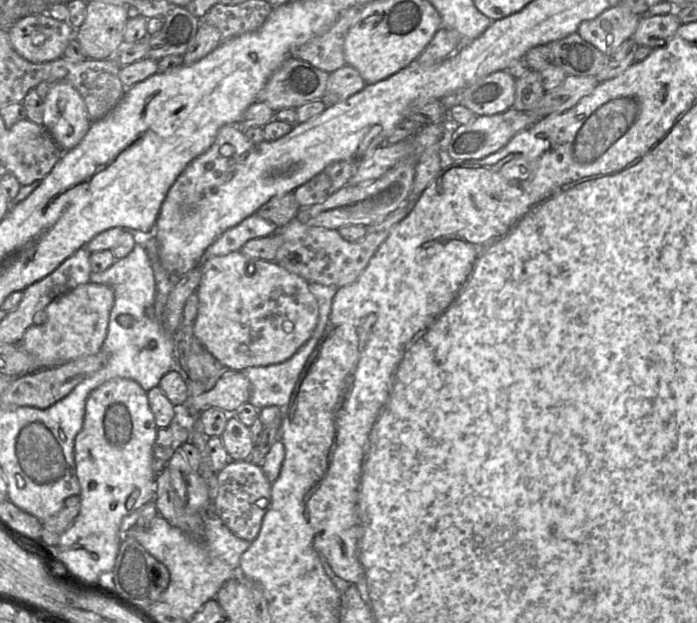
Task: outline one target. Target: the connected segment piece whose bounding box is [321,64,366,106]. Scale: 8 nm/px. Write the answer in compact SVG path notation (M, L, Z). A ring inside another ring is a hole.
M346 64L330 73L325 94L321 100L327 106L331 106L347 100L352 95L363 90L365 86L366 82L359 72Z

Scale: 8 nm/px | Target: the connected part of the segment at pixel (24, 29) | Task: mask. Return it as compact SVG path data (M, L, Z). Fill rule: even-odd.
M46 13L24 17L8 29L13 49L32 63L56 60L73 39L76 29L69 22L56 20Z

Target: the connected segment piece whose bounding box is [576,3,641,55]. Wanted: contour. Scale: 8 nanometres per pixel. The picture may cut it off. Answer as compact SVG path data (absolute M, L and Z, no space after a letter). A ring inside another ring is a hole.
M619 3L596 18L580 23L576 32L582 39L608 55L632 38L640 17Z

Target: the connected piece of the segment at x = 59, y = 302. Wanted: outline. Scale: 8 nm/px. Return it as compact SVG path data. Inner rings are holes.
M88 282L65 293L52 301L45 309L46 321L40 325L32 324L18 344L31 355L40 369L53 368L82 356L97 354L105 341L111 309L114 304L114 292L111 287Z

